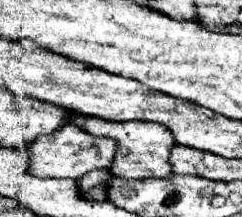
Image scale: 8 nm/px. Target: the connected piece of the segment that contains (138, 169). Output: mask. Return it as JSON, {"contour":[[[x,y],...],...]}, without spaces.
{"contour":[[[81,114],[71,116],[71,122],[75,122],[75,126],[83,128],[89,134],[95,136],[105,136],[117,142],[117,152],[113,158],[113,166],[111,166],[111,174],[127,178],[127,180],[139,180],[139,178],[165,178],[167,174],[171,174],[171,164],[169,164],[169,152],[171,146],[175,144],[175,140],[171,138],[171,134],[167,134],[167,130],[163,130],[163,126],[153,124],[153,122],[107,122],[107,120],[99,120],[99,118],[87,118]]]}

